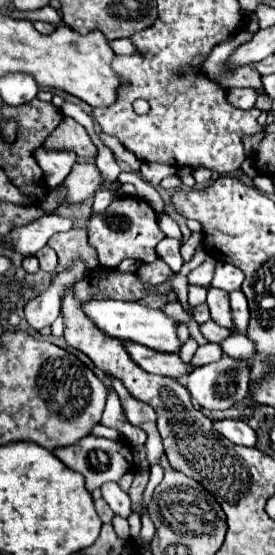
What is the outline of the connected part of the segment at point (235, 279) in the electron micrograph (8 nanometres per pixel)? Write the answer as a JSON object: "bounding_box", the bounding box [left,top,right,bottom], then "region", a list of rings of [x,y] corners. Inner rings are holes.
{"bounding_box":[212,262,244,292],"region":[[[222,262],[216,264],[216,274],[214,274],[212,286],[222,288],[226,292],[234,292],[234,290],[242,288],[242,282],[244,282],[242,270],[234,268],[232,264],[224,264],[224,266],[222,266]]]}

